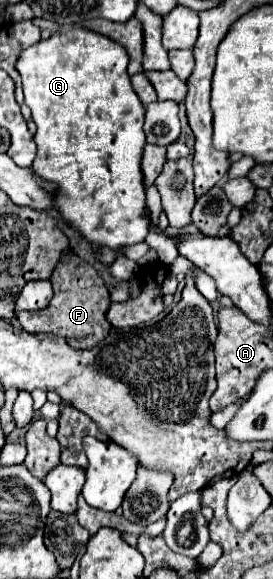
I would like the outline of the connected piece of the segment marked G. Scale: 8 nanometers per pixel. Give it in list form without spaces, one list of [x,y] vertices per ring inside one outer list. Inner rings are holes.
[[[80,25],[54,31],[48,39],[24,49],[16,61],[26,105],[38,127],[34,135],[38,155],[32,169],[38,177],[58,183],[54,199],[62,217],[74,223],[88,243],[110,249],[140,243],[150,229],[150,219],[142,217],[146,209],[146,191],[140,173],[140,159],[146,143],[142,131],[146,109],[130,85],[130,75],[126,71],[128,61],[130,57],[120,43],[92,29],[82,29]]]

